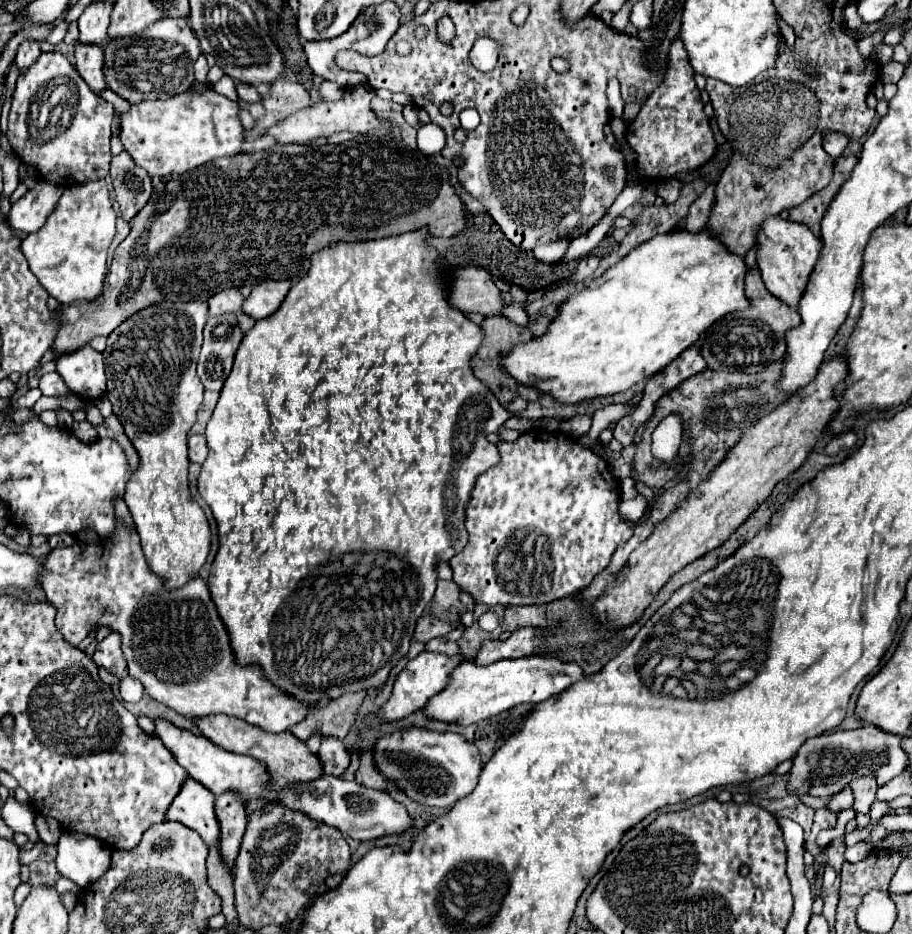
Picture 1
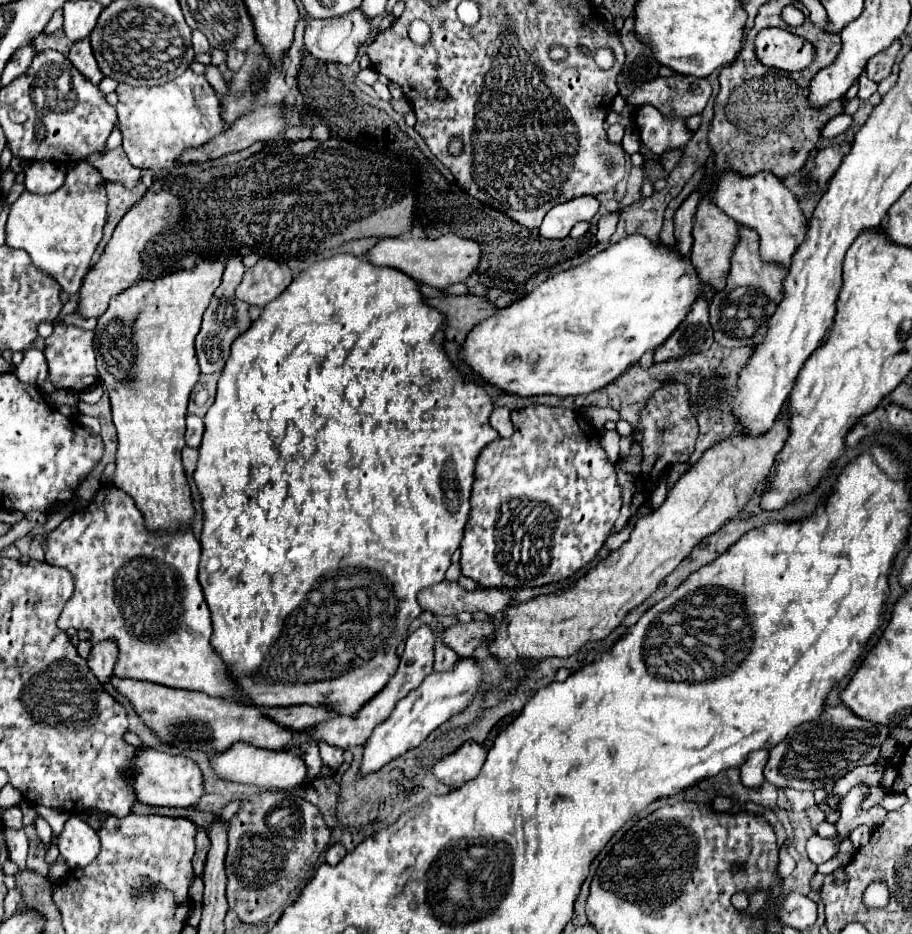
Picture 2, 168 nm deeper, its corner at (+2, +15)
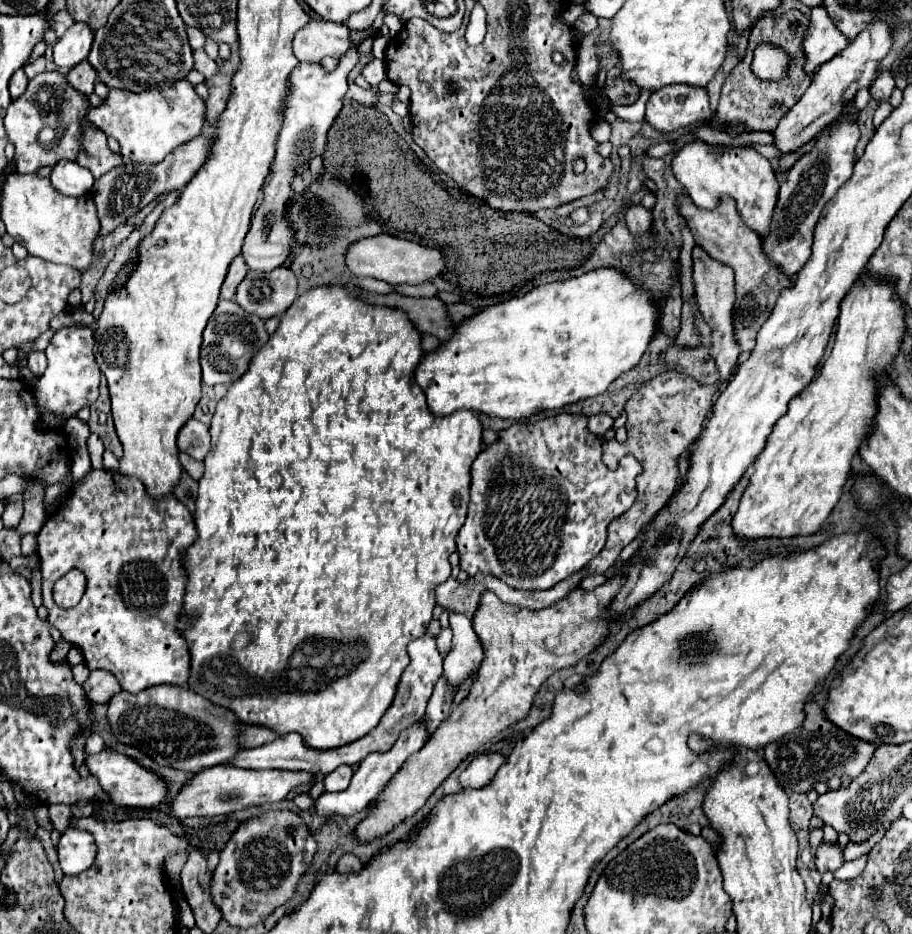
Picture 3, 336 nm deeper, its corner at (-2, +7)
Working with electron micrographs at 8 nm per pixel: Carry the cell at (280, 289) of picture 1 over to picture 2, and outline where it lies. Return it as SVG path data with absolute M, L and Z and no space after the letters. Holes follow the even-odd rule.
M263 258L251 270L245 272L235 296L247 304L263 308L271 300L275 300L291 284L291 280L293 276L287 266Z

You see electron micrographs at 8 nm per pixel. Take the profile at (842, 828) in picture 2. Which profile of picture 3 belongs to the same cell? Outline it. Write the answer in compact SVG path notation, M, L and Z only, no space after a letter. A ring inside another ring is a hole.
M821 844L815 852L815 868L823 874L827 870L837 870L843 864L843 852L837 844Z

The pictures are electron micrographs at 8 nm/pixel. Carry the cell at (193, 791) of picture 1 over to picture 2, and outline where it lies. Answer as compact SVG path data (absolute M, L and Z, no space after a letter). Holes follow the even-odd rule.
M145 748L145 752L137 756L133 768L135 768L133 788L143 804L165 806L165 808L195 808L195 804L201 800L205 792L201 770L187 756L175 756L169 752Z

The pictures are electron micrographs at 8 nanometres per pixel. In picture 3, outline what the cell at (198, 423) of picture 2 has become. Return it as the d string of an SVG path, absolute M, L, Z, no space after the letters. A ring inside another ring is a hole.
M191 418L181 430L179 430L179 436L177 436L177 446L181 452L189 454L191 458L195 460L203 460L211 448L211 438L209 438L209 428Z

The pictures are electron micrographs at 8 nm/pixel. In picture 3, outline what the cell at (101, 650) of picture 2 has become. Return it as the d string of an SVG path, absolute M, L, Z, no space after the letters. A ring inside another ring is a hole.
M93 670L87 682L83 684L83 688L85 688L85 694L89 696L91 706L109 702L109 698L121 690L121 686L117 686L115 676L105 670Z

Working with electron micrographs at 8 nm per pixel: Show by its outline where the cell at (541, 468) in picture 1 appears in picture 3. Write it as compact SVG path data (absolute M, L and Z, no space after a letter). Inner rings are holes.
M565 412L529 424L515 422L499 432L497 442L485 446L471 466L469 512L457 534L461 570L469 576L489 572L519 590L547 590L583 570L605 546L609 522L635 502L635 478L643 472L643 466L633 456L623 456L617 470L609 470L601 462L601 444L589 432L585 416Z

